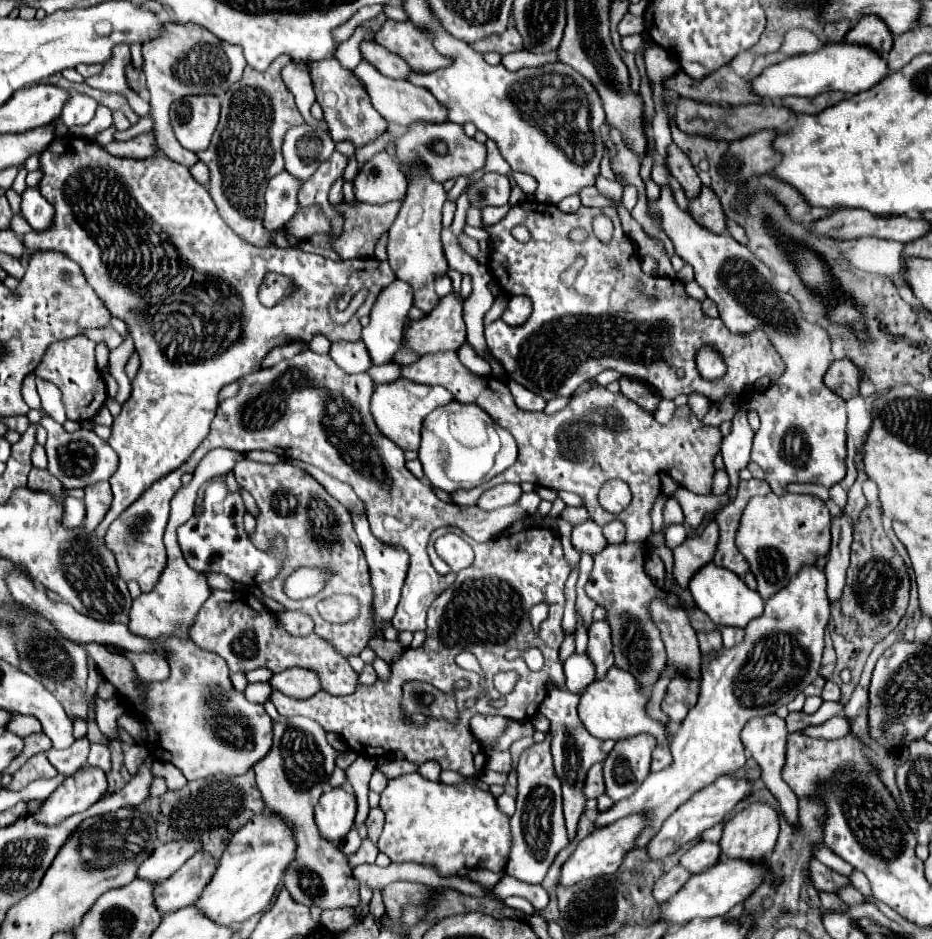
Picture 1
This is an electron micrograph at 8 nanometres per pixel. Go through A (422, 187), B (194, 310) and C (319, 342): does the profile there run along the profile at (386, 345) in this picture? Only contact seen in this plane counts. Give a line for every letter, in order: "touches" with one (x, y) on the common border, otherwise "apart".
A: touches (409, 286)
B: touches (385, 286)
C: apart

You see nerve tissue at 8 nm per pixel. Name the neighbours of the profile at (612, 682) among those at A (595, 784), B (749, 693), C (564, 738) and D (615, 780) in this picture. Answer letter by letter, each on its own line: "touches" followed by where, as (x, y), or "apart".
A: apart
B: touches (671, 756)
C: touches (585, 726)
D: touches (647, 734)

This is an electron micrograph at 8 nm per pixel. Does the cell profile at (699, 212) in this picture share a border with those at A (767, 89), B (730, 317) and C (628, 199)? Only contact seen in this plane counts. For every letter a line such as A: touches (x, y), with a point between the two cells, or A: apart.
A: apart
B: touches (701, 224)
C: apart

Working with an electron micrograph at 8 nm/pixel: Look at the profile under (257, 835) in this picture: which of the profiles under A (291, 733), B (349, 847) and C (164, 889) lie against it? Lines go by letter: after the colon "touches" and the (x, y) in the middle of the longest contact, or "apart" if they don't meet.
A: touches (293, 836)
B: apart
C: touches (208, 882)

